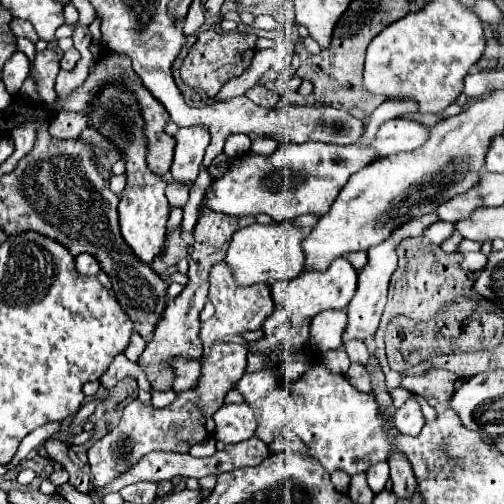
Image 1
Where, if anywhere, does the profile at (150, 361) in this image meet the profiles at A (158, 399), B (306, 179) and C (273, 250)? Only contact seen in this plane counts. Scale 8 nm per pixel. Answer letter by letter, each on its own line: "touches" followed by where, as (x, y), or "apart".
A: touches (162, 390)
B: touches (228, 214)
C: touches (233, 235)

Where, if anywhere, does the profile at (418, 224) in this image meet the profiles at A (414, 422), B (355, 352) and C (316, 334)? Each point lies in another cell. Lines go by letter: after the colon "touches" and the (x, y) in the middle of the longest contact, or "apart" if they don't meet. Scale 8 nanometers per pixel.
A: apart
B: touches (356, 337)
C: touches (345, 325)

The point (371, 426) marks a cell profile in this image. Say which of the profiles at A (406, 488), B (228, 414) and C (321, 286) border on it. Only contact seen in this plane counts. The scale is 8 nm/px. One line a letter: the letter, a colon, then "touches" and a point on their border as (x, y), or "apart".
A: touches (388, 452)
B: touches (256, 421)
C: touches (300, 374)

